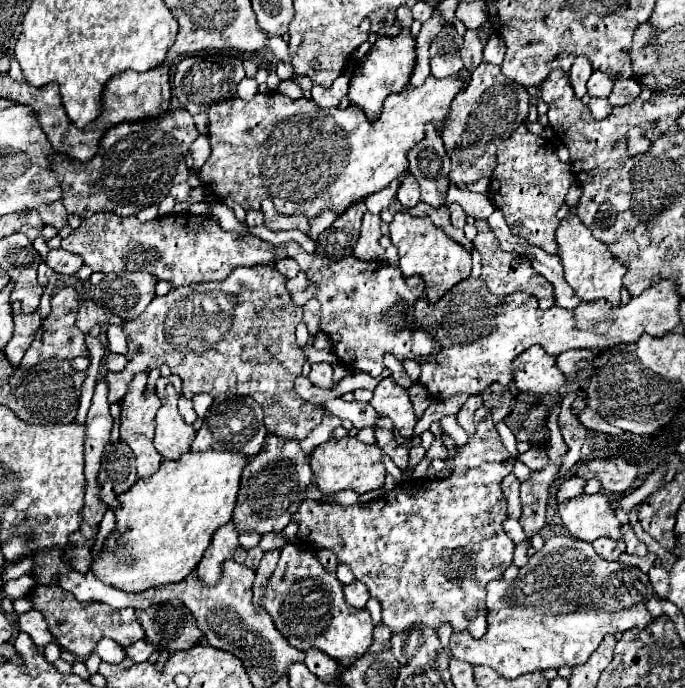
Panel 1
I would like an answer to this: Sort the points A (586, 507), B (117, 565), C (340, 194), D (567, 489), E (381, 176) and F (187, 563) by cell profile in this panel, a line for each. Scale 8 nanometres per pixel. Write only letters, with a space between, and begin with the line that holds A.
A
B F
C E
D

